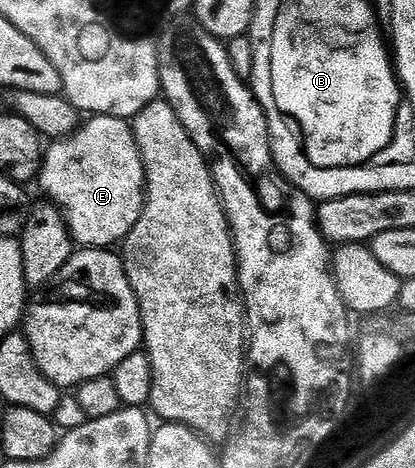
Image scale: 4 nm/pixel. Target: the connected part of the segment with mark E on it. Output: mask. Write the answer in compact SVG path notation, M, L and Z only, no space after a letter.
M90 115L75 134L44 149L40 184L61 209L74 245L106 250L120 245L145 208L145 167L130 121Z

